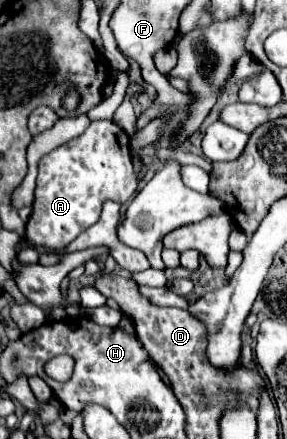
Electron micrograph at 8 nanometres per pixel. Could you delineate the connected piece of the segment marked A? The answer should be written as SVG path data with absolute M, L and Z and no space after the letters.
M113 120L91 122L91 126L81 136L61 144L59 148L51 150L47 156L39 160L39 176L37 176L33 212L25 226L25 234L19 240L23 242L25 248L43 246L51 250L61 250L99 220L101 206L105 200L115 200L115 202L125 204L133 198L135 192L137 192L137 178L135 178L135 170L131 162L129 136Z

